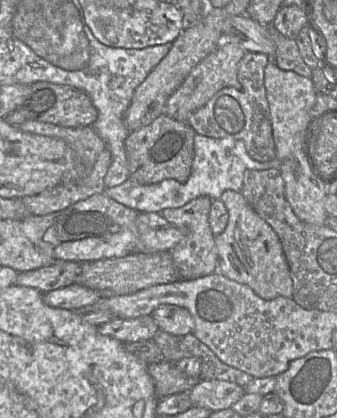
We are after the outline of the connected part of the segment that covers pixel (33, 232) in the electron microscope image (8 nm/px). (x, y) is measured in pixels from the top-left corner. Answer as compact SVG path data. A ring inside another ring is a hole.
M101 193L47 215L27 215L21 227L38 249L54 259L85 263L138 252L138 215L138 211Z

